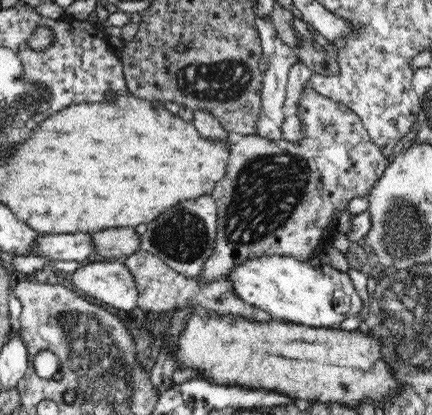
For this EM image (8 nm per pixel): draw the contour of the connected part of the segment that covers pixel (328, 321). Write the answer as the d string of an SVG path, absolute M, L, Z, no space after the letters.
M264 256L246 260L235 267L228 278L242 301L268 312L273 320L325 328L357 316L363 308L363 300L347 270L329 264L312 266L292 256Z

